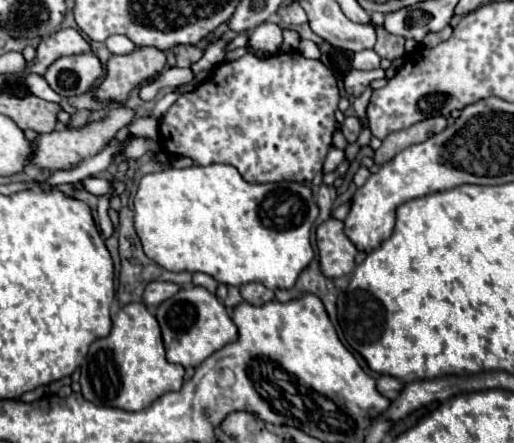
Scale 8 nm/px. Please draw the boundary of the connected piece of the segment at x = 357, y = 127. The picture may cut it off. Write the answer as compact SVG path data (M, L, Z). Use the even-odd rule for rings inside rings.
M347 116L347 118L343 120L343 124L341 124L341 130L343 130L343 134L345 134L345 138L347 138L349 142L355 142L355 138L357 138L359 132L361 132L361 120L359 120L357 116Z

